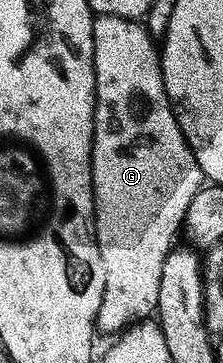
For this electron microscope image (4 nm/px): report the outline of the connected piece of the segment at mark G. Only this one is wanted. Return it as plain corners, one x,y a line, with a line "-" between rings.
97,16
93,27
94,64
96,65
97,79
97,112
94,114
94,149
93,149
93,181
94,181
94,231
98,235
98,248
100,257
104,261
104,301
100,305
100,313
96,324
99,336
110,335
117,337
135,323
147,322
157,312
160,301
160,281
164,277
164,261
171,251
175,250
174,241
180,237
186,222
186,215
196,195
200,194
207,182
196,154
190,148
189,141
178,124
174,107
170,103
168,93
165,91
162,65
160,62
160,47
154,44
154,39
142,28
143,24
133,19

